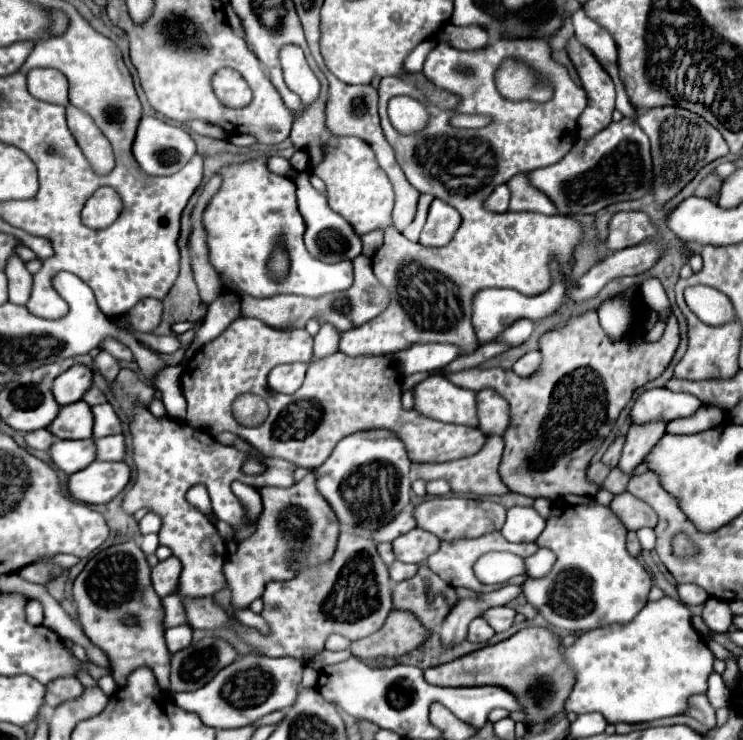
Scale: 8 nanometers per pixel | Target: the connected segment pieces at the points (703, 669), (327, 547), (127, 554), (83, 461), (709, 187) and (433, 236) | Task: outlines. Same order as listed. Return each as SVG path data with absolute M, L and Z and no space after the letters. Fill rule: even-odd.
M664 596L658 602L648 602L628 624L612 624L608 628L580 634L576 644L564 650L566 662L576 672L576 686L566 700L566 712L600 712L610 724L640 724L682 714L688 708L688 698L692 694L706 692L706 680L714 670L714 654L694 630L692 617L686 604Z
M308 474L304 480L290 488L258 488L264 510L257 521L256 531L248 540L238 544L238 550L228 556L224 564L224 576L232 590L232 608L248 608L256 598L262 596L264 586L272 580L292 580L294 570L288 570L288 560L298 558L302 566L318 566L332 558L340 522L332 512L332 506L320 496L316 488L316 476Z
M124 542L118 546L110 546L102 552L98 552L94 558L88 560L88 564L84 566L84 570L78 574L78 578L74 580L74 600L78 604L78 622L84 630L84 634L90 638L92 644L96 644L98 648L102 648L112 662L112 676L116 680L116 684L120 688L124 688L126 678L130 676L130 672L134 672L136 668L150 668L156 676L156 682L160 684L162 690L170 690L170 652L166 648L164 642L164 628L162 628L162 602L156 596L152 582L150 582L150 566L146 562L146 554L138 548L138 544L132 542ZM126 616L136 616L140 620L138 626L126 626L122 624L122 618Z
M94 438L86 440L56 440L50 448L52 462L66 474L84 470L96 460L96 442Z
M710 172L710 174L700 182L700 186L696 188L694 196L698 196L698 198L710 198L712 194L718 194L718 192L720 192L722 184L724 184L724 180L718 178L716 172Z
M434 200L428 208L428 220L420 234L422 246L446 246L460 226L460 214L442 200Z

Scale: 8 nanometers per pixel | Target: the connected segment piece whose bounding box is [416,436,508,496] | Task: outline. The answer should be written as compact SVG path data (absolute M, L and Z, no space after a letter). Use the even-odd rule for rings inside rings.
M488 436L484 448L464 460L454 460L454 462L444 462L444 464L418 464L416 466L416 474L422 480L438 480L438 478L446 478L452 486L454 492L464 492L464 494L506 494L508 488L504 488L500 476L498 476L498 464L502 458L502 450L504 450L504 440L500 436Z

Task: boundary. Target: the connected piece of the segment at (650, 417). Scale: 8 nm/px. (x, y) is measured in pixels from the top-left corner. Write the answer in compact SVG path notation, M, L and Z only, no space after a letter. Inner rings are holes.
M652 388L640 394L636 404L630 410L632 424L648 424L648 422L672 422L676 418L692 416L702 406L700 400L692 394L670 392L666 388Z

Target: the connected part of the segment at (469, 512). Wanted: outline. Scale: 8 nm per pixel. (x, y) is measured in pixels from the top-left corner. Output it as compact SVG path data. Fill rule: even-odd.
M428 496L424 502L412 508L412 516L416 516L416 524L422 530L432 532L440 540L452 538L478 538L482 534L500 530L506 520L506 508L488 500L472 500L472 498L442 498Z

